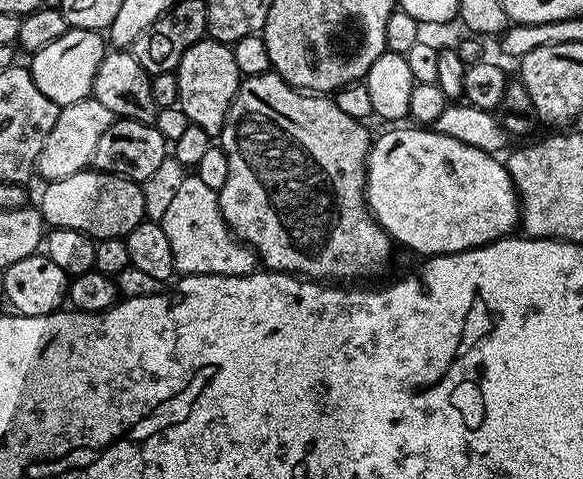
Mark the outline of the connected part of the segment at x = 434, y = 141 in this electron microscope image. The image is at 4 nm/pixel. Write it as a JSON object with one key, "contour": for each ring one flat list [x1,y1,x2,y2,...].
{"contour":[[387,128,383,135,376,137,371,144,371,152,367,155,367,204,371,208,376,220,383,225,383,231,391,235,396,243,408,246,411,250,416,250,422,256,434,256,437,254,460,254,466,250,472,250,478,246,487,246,499,238,506,238,512,233,511,230,520,225,521,203,519,196,515,192,515,185,511,182,511,177,506,165,499,162,498,157,492,156,486,150,478,150,469,144,461,144,461,140,453,140,449,136,439,134,434,128,411,128,415,130,399,130,403,128]]}

